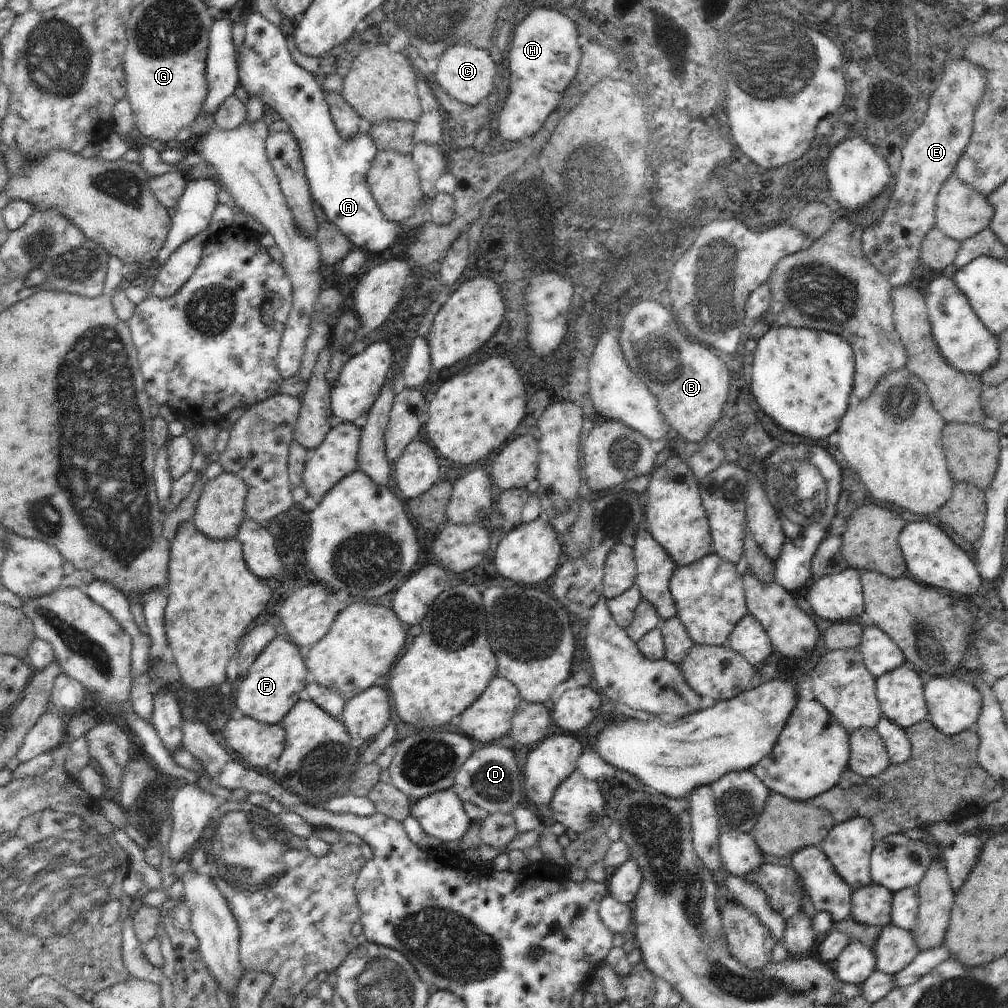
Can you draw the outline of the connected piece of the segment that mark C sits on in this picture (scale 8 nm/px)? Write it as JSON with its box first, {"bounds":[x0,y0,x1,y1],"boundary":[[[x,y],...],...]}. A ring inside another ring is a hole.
{"bounds":[434,44,498,106],"boundary":[[[461,44],[450,47],[439,58],[436,68],[434,82],[440,86],[441,90],[449,94],[452,98],[466,103],[470,106],[480,104],[494,90],[498,74],[494,64],[494,54],[492,50],[479,49],[473,44]]]}

